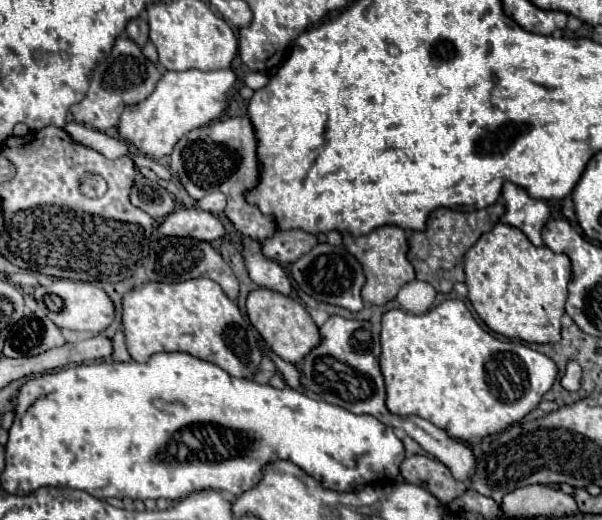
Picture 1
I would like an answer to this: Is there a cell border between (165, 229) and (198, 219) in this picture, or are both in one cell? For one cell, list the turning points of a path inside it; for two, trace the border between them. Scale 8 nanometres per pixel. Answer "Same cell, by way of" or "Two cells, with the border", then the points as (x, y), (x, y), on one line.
Same cell, by way of (180, 220)

